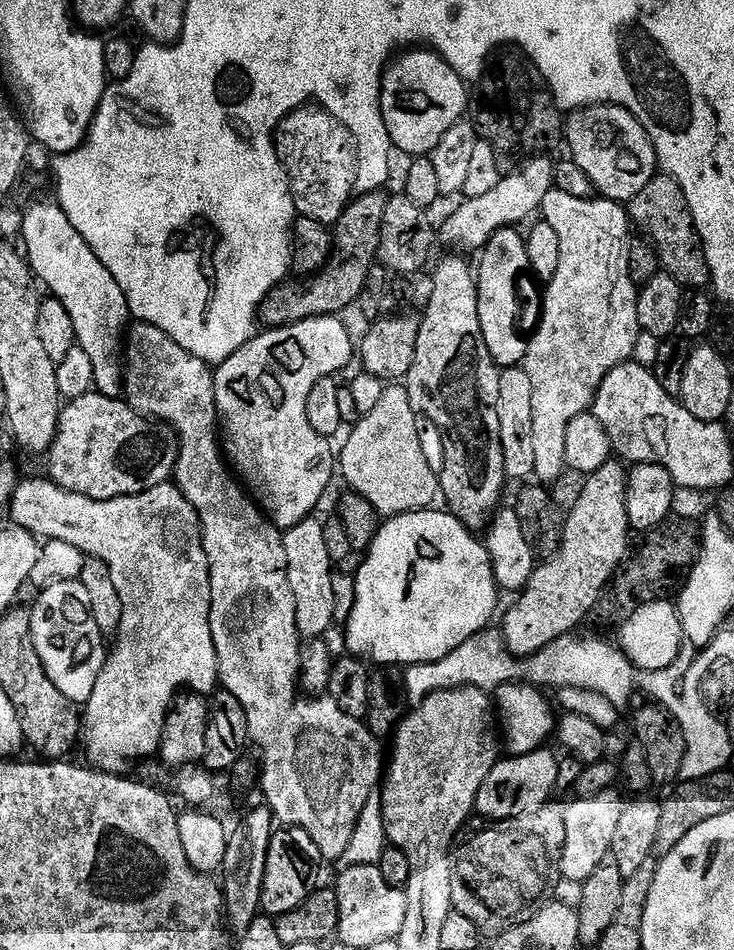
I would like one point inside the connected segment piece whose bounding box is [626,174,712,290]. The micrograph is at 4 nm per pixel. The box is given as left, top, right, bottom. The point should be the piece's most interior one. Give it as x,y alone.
661,208

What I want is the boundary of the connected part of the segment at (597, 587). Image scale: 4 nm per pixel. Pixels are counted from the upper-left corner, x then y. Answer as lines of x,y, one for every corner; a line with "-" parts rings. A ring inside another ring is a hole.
619,459
607,460
598,470
594,470
589,476
583,477
584,485
572,504
572,509
567,509
564,522
564,533
560,549
548,560
537,563
532,577
528,579
528,585
515,597
512,609
504,616
504,628
502,635
504,644
514,656
533,656
540,652
550,642
558,638
575,633
576,628
596,608
600,595
605,595
606,589
612,583
612,576
620,568
620,563
630,551
628,536
628,515
626,514
626,490
628,489
629,469

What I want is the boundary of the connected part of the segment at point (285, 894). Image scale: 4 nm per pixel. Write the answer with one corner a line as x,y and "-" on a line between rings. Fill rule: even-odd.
280,826
272,833
266,859
265,878
262,883
260,907
267,915
275,918
302,906
311,892
315,892
320,880
322,857
318,846
306,834
306,830
291,826
-
320,880
320,881
319,881

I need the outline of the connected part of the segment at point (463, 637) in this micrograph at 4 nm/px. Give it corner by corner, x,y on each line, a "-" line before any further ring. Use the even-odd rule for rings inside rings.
421,510
419,512
403,512
400,516
393,516
385,519
381,523
378,534
374,542
369,546
368,551
363,553
360,561
360,567
356,569
354,575
356,578
356,601
352,607
352,612
346,617
348,629
344,632
344,640
348,643
347,651
351,655
365,661
371,662
376,666
411,666
413,664
425,664
426,662
438,662
438,658
446,658
450,650
458,650
462,642
466,642
474,634
485,631
492,620
492,615
496,612
496,592
498,585
496,575
492,569
492,559
488,553
487,547
475,540
473,529
467,528
457,516
452,515
447,510

